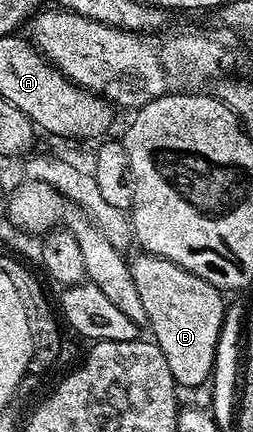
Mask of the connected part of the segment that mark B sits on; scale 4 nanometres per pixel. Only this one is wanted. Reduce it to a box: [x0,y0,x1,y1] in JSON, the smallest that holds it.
[129,252,224,389]

